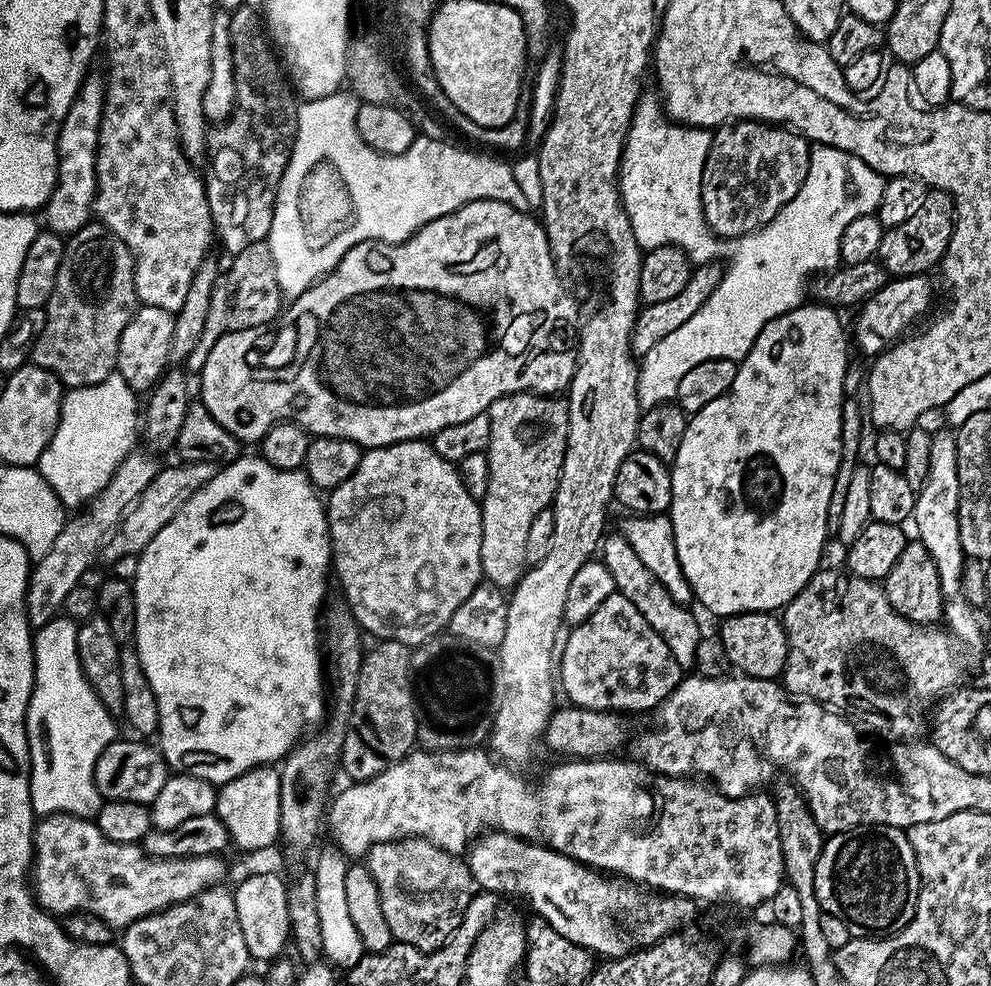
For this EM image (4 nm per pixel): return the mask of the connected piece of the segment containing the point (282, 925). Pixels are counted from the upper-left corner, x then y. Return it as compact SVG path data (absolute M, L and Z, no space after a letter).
M256 872L234 888L238 926L242 926L242 938L253 961L271 962L290 944L290 914L288 913L288 885L285 877L276 872Z

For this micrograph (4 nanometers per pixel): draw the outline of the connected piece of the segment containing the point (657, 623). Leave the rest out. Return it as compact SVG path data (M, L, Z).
M619 534L610 536L603 541L602 559L614 578L616 591L621 592L626 598L630 598L630 602L634 602L634 606L638 606L642 618L646 618L646 622L650 622L653 630L659 632L666 642L669 654L680 663L681 669L691 669L695 662L695 651L698 650L698 644L702 637L700 624L692 617L693 609L674 602L674 598L666 590L666 586L662 586L662 582L658 582L658 578L654 578L654 574L650 574L650 570L640 561L638 554L634 554L634 546L630 546L630 542L626 542L624 536Z

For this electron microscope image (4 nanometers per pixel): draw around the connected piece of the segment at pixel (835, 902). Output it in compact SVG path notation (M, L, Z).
M872 825L829 835L814 870L814 890L820 911L834 914L834 918L846 922L846 930L850 930L854 938L883 938L901 932L914 918L920 893L916 855L908 841L907 831L894 826Z

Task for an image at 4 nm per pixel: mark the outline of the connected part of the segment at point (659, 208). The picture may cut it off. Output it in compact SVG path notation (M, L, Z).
M641 95L636 102L618 173L620 200L630 218L634 238L642 250L667 244L681 248L693 265L715 261L721 241L704 221L700 173L713 133L706 128L670 122L661 101L652 96Z

